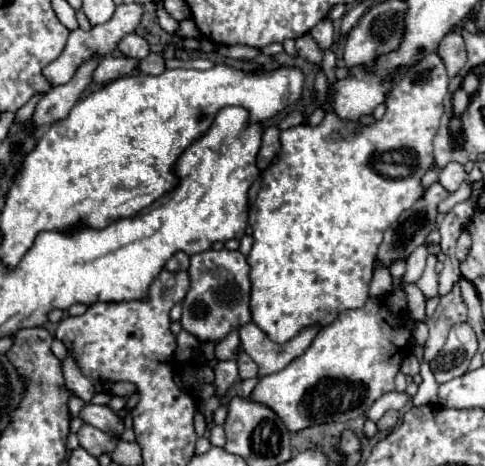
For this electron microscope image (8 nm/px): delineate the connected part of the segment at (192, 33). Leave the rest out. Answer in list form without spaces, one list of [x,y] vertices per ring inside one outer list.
[[[179,21],[179,29],[175,31],[175,35],[177,37],[197,37],[199,35],[199,31],[197,31],[197,27],[195,27],[195,23],[193,21]]]

